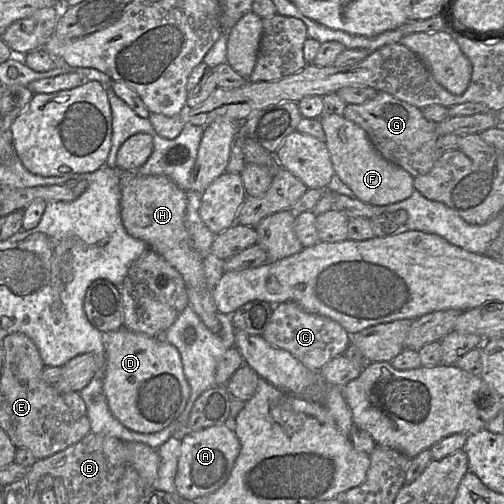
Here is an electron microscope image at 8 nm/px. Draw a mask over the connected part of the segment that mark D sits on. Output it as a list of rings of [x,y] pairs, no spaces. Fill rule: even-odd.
[[[124,328],[103,334],[103,341],[103,391],[112,415],[124,427],[140,434],[153,434],[173,423],[184,410],[190,395],[178,350],[162,338]]]

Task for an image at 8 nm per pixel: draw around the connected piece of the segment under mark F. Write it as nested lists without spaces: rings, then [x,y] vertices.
[[[323,114],[319,120],[325,132],[325,143],[334,171],[352,189],[357,199],[375,206],[386,206],[412,195],[415,190],[414,177],[402,167],[384,159],[359,125],[335,114]]]

